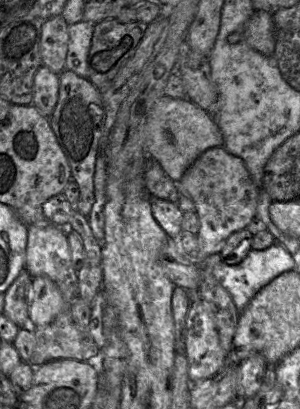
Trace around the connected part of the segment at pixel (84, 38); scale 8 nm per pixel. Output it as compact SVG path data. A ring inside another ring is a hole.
M80 21L68 26L69 44L65 69L81 77L88 77L87 58L91 47L95 23Z

